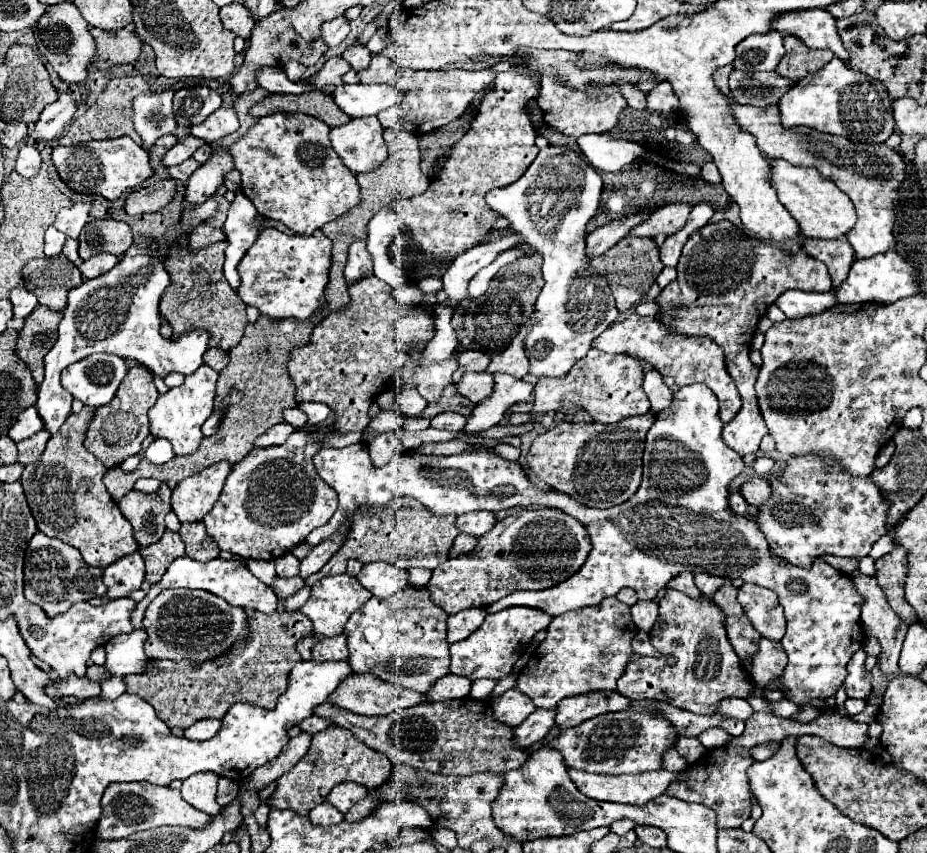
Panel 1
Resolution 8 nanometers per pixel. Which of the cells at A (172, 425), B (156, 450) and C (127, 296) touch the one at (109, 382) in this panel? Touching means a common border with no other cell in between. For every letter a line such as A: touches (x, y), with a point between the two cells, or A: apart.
A: apart
B: apart
C: touches (80, 360)

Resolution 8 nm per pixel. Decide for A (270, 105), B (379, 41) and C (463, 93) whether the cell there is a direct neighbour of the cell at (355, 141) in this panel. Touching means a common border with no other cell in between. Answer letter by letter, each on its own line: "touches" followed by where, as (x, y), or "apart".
A: touches (342, 124)
B: apart
C: touches (380, 122)

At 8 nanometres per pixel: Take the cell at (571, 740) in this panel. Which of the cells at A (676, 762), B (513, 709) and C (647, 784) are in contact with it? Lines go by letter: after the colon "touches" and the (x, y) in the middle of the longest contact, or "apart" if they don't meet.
A: touches (664, 756)
B: apart
C: touches (614, 775)

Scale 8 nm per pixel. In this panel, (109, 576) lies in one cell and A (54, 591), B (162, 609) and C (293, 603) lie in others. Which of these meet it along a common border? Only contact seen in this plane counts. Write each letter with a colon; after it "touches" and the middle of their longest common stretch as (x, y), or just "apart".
A: touches (103, 583)
B: apart
C: apart

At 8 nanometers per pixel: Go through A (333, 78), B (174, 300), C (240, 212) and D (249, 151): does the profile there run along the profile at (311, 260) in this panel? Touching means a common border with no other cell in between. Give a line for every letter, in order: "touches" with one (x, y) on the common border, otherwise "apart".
A: apart
B: touches (240, 298)
C: touches (253, 243)
D: touches (307, 234)

